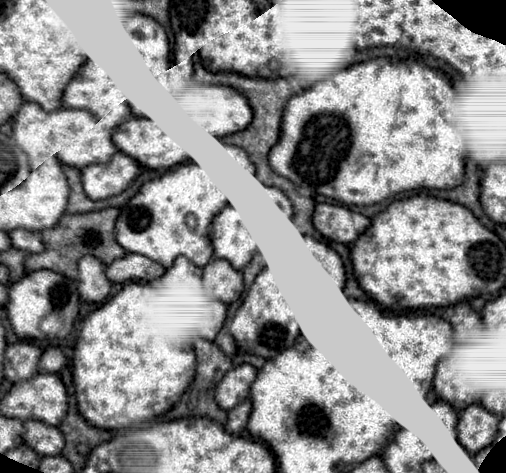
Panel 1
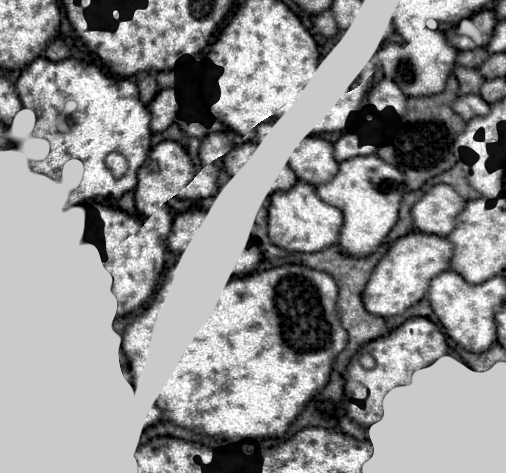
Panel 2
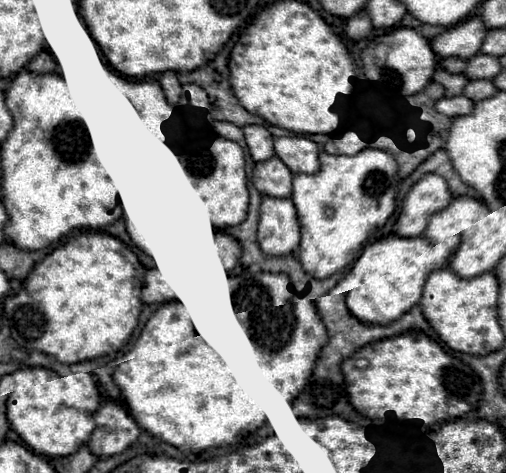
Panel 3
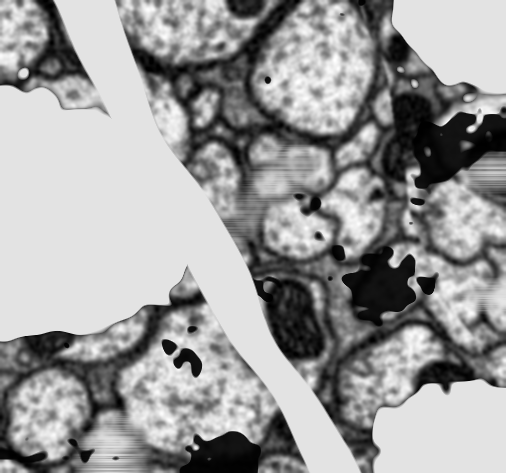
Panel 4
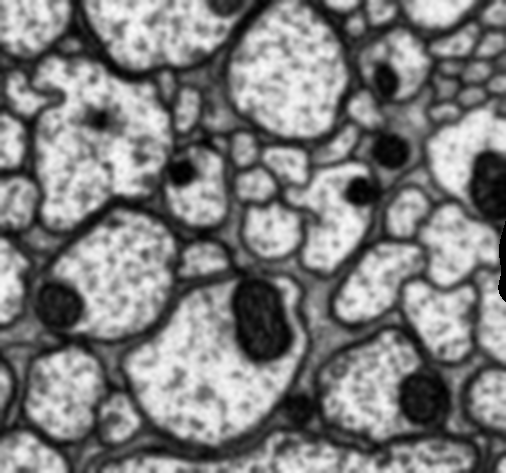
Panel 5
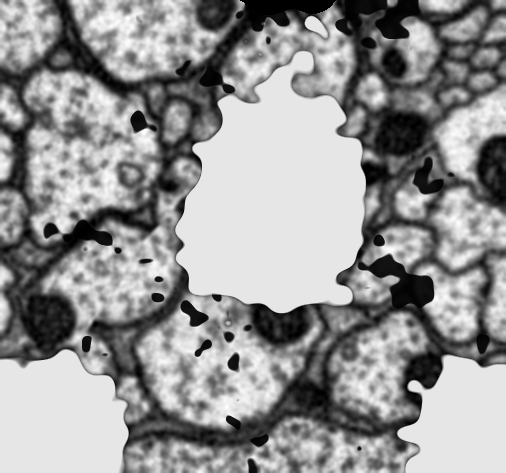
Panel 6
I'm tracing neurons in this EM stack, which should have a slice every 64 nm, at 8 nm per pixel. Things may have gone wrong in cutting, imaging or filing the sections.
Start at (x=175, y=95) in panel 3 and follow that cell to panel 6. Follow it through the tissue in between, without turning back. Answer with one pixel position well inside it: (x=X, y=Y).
(x=157, y=97)

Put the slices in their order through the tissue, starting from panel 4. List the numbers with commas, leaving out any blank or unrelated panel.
4, 2, 6, 5, 1, 3

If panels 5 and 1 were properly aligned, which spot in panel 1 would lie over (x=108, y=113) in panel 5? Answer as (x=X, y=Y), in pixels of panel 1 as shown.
(x=302, y=427)

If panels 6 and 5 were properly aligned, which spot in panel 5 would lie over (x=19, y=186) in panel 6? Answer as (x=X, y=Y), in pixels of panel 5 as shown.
(x=29, y=171)

